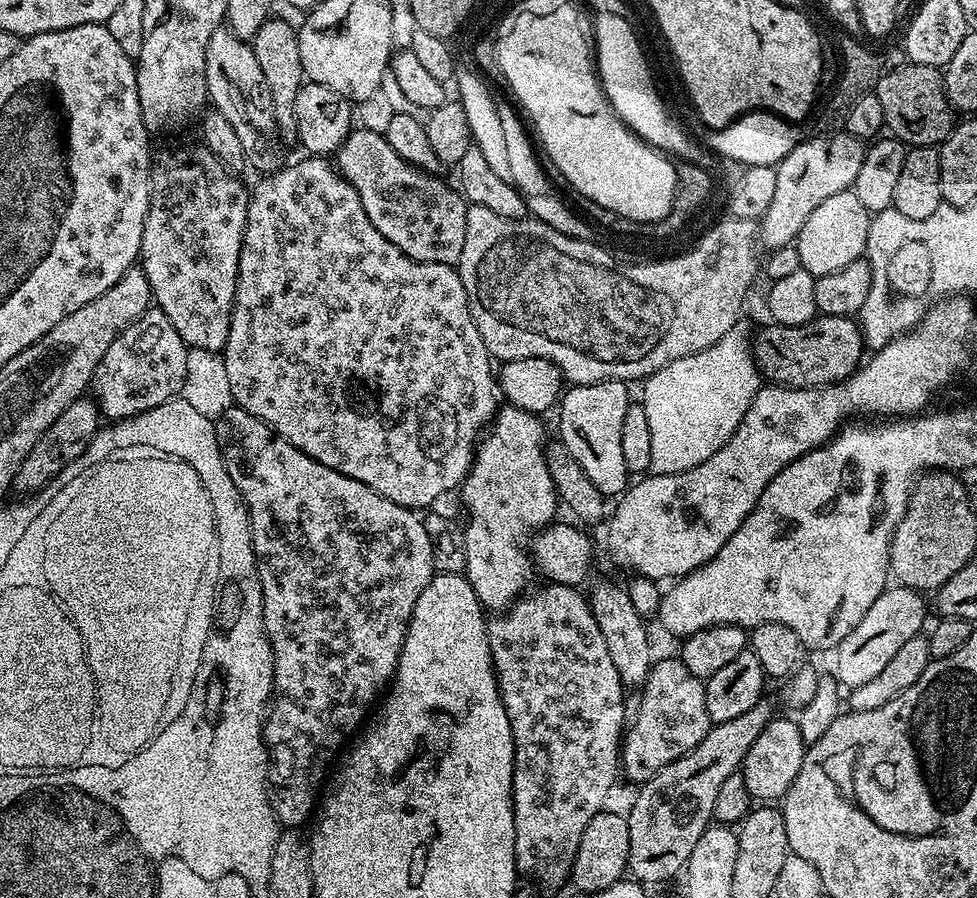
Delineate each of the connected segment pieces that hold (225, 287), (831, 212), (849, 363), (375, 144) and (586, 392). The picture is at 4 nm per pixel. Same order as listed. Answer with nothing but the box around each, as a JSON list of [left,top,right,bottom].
[[139,146,248,354],[794,190,870,276],[750,315,862,388],[334,126,469,265],[558,380,630,498]]

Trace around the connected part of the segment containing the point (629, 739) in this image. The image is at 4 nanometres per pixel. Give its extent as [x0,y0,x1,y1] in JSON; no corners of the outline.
[622,658,713,782]

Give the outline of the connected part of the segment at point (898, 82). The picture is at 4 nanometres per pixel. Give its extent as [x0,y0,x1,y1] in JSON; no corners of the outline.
[874,62,946,145]

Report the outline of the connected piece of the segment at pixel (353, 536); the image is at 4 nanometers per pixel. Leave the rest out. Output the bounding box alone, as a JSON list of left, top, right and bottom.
[215,406,434,828]

